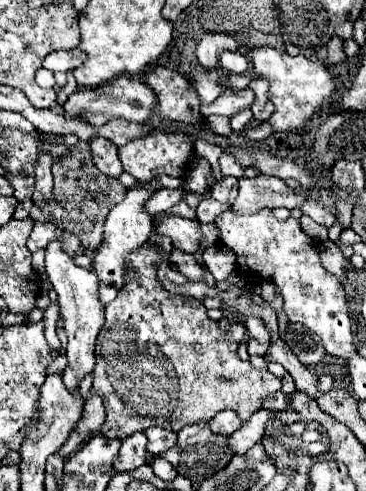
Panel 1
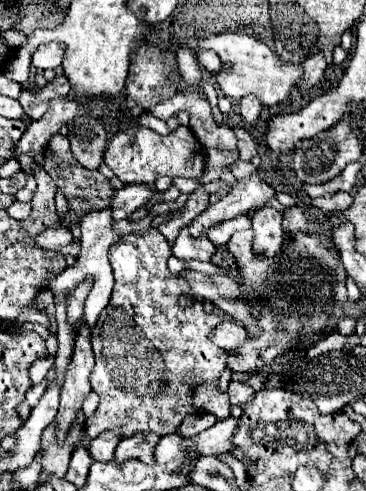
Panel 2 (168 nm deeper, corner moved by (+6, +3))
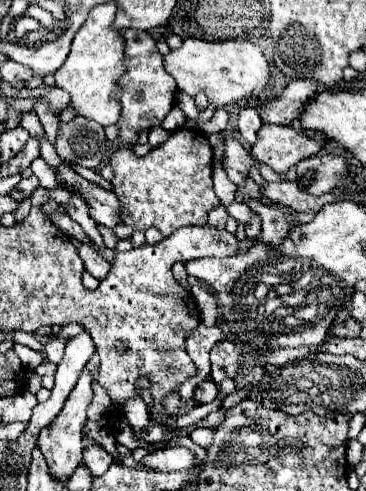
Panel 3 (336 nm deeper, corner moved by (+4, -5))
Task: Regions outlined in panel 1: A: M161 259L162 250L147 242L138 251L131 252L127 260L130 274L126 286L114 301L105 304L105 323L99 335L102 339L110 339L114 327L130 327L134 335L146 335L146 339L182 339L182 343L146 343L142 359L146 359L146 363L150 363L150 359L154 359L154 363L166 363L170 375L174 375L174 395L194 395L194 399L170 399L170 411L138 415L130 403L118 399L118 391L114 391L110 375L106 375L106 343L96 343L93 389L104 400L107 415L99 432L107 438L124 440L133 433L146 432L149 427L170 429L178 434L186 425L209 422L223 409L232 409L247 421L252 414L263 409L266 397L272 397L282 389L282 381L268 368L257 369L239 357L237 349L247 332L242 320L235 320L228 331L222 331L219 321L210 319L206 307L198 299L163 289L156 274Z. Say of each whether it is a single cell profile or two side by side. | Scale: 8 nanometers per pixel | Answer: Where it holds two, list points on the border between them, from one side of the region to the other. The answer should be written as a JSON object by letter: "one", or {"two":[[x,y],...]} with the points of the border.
{"A":"one"}

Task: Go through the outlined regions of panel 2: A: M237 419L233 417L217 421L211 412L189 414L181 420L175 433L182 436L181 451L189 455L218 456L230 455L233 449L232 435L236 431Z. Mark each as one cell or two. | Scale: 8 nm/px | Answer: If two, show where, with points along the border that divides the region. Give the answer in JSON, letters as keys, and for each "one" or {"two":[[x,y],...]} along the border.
{"A":{"two":[[217,421],[206,429],[188,438],[184,438]]}}

